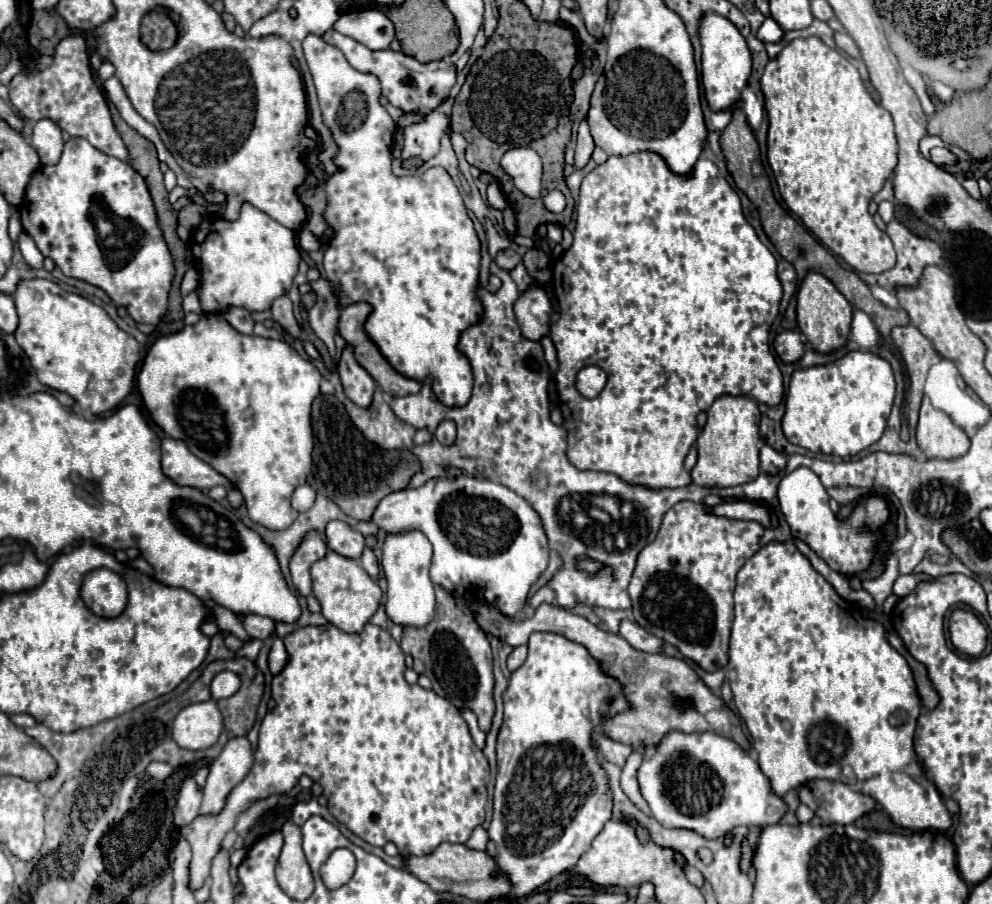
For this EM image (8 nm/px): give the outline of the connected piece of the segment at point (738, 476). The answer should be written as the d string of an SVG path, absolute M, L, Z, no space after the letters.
M746 395L718 397L708 409L708 421L696 441L698 463L692 469L692 481L700 487L732 487L756 479L758 463L758 403Z

